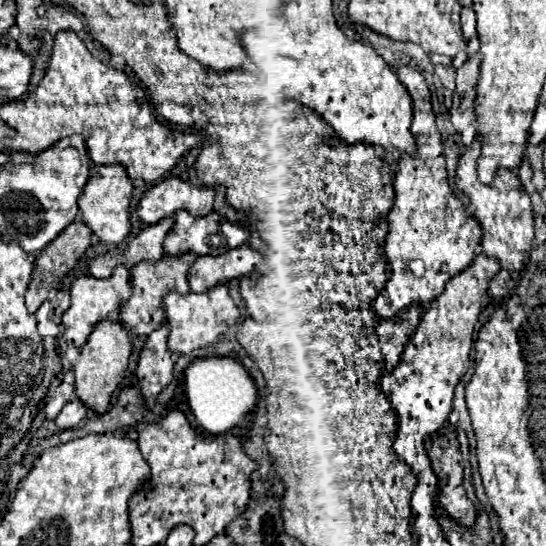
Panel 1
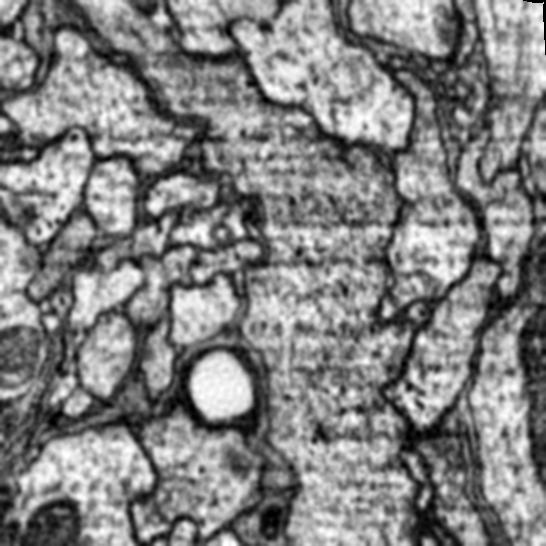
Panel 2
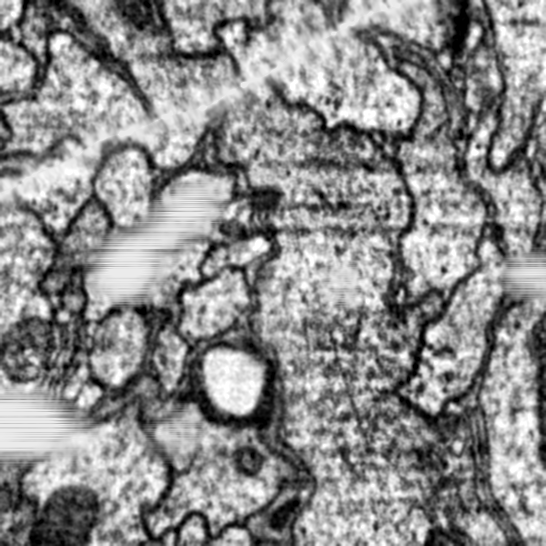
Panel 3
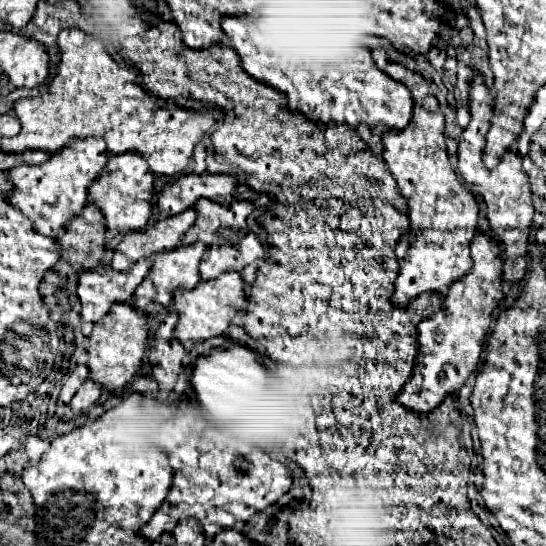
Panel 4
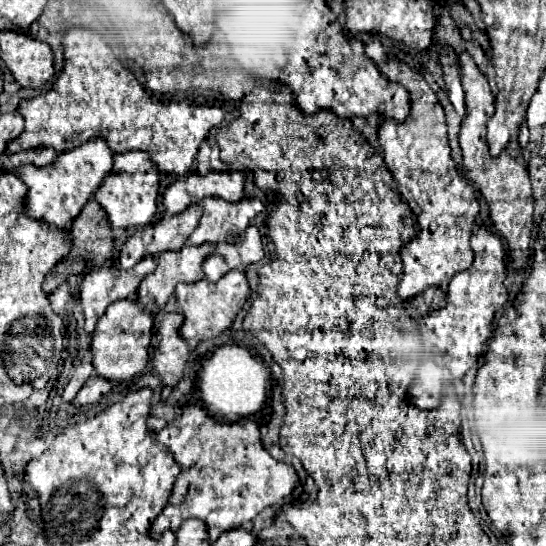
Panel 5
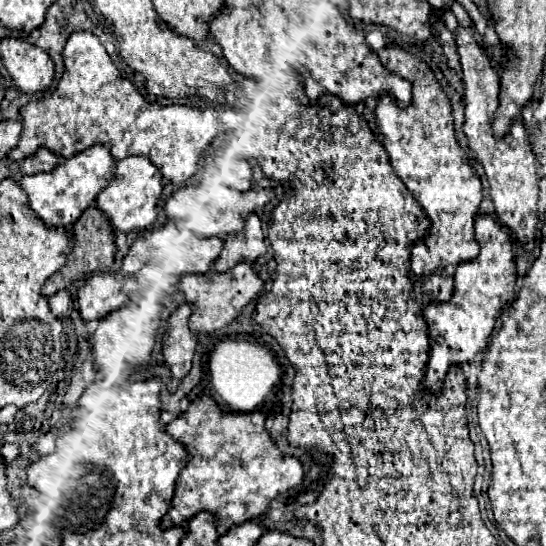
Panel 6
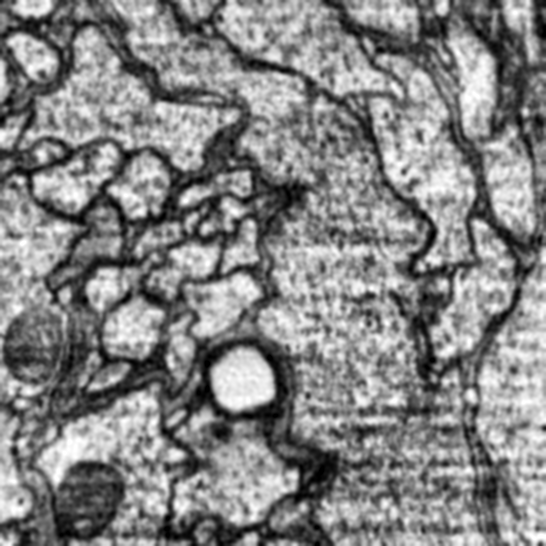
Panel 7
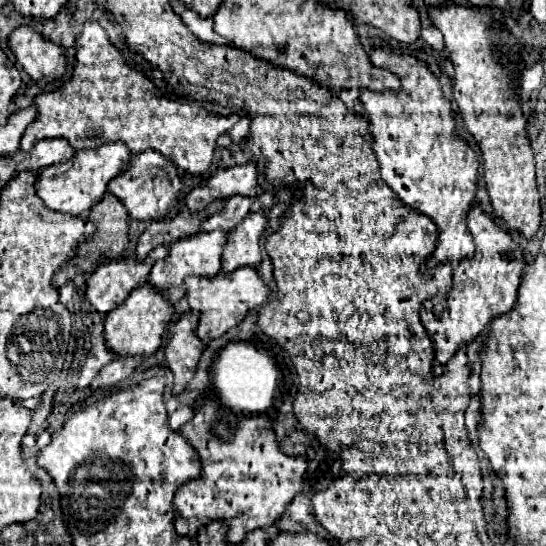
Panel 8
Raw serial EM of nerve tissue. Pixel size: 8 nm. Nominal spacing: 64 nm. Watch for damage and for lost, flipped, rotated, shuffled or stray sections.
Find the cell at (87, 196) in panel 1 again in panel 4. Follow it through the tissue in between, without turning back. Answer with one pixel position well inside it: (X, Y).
(124, 192)

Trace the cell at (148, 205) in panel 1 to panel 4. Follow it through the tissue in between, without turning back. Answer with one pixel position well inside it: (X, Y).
(179, 196)

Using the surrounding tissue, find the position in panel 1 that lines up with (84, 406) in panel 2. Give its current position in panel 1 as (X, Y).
(85, 412)

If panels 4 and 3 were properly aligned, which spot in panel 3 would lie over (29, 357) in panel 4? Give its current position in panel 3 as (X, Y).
(37, 353)

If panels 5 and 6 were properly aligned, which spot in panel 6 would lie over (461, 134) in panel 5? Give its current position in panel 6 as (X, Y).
(465, 127)

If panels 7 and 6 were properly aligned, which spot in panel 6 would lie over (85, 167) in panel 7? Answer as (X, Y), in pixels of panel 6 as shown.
(81, 174)

